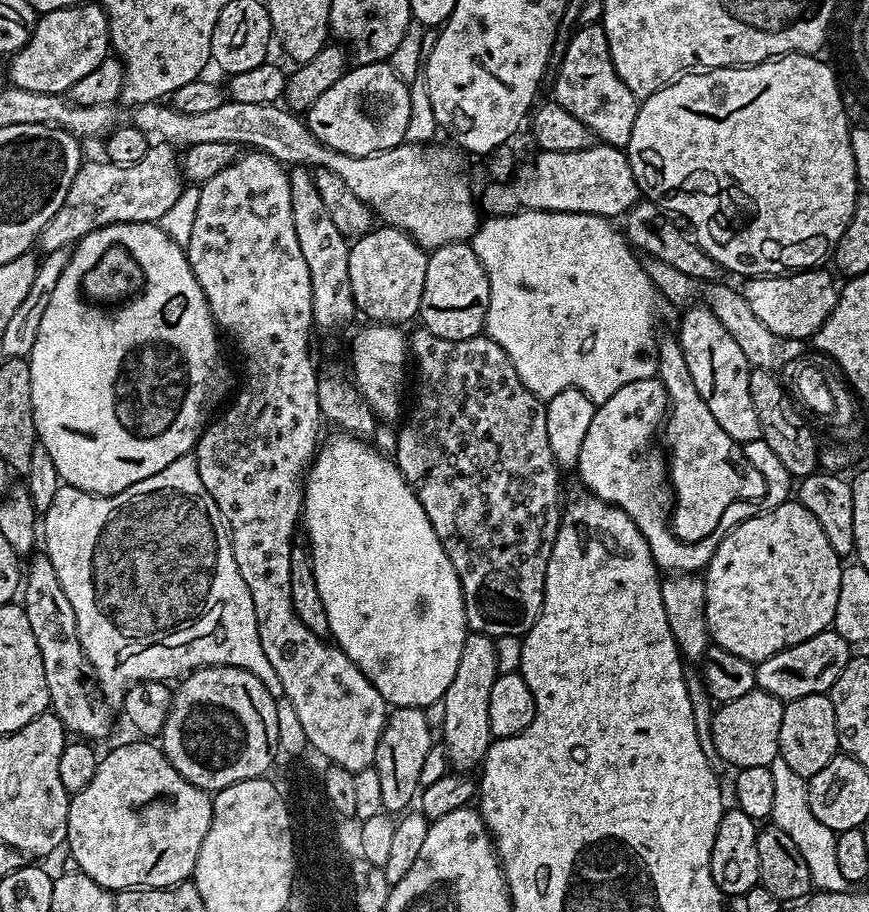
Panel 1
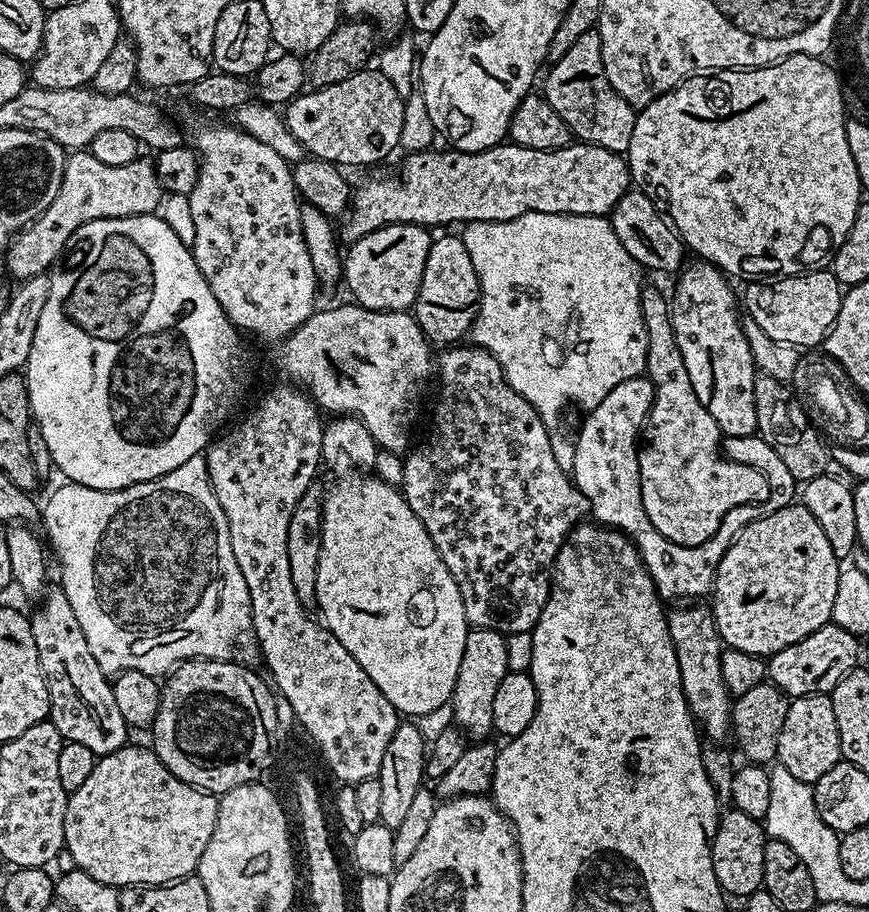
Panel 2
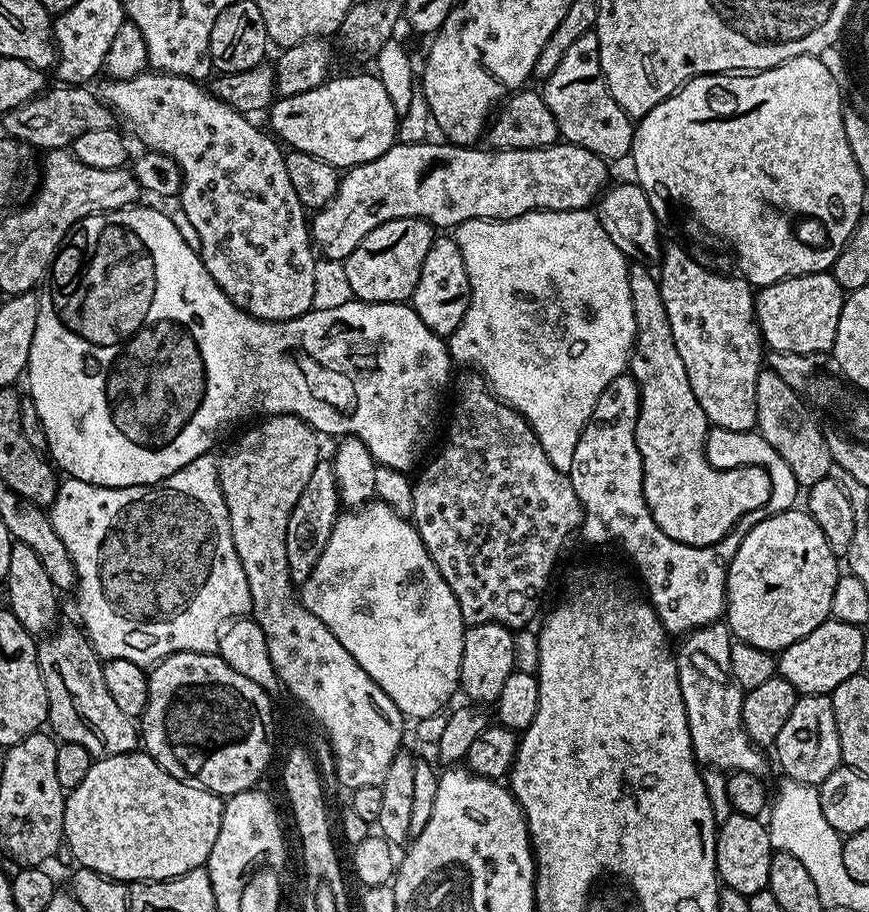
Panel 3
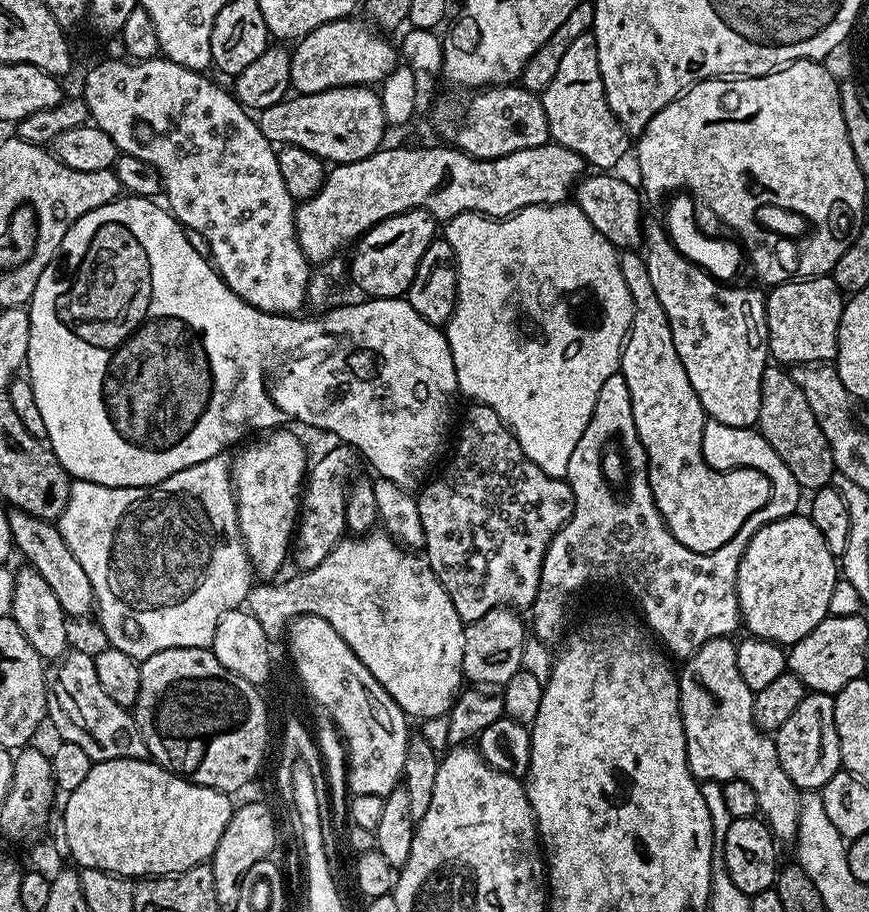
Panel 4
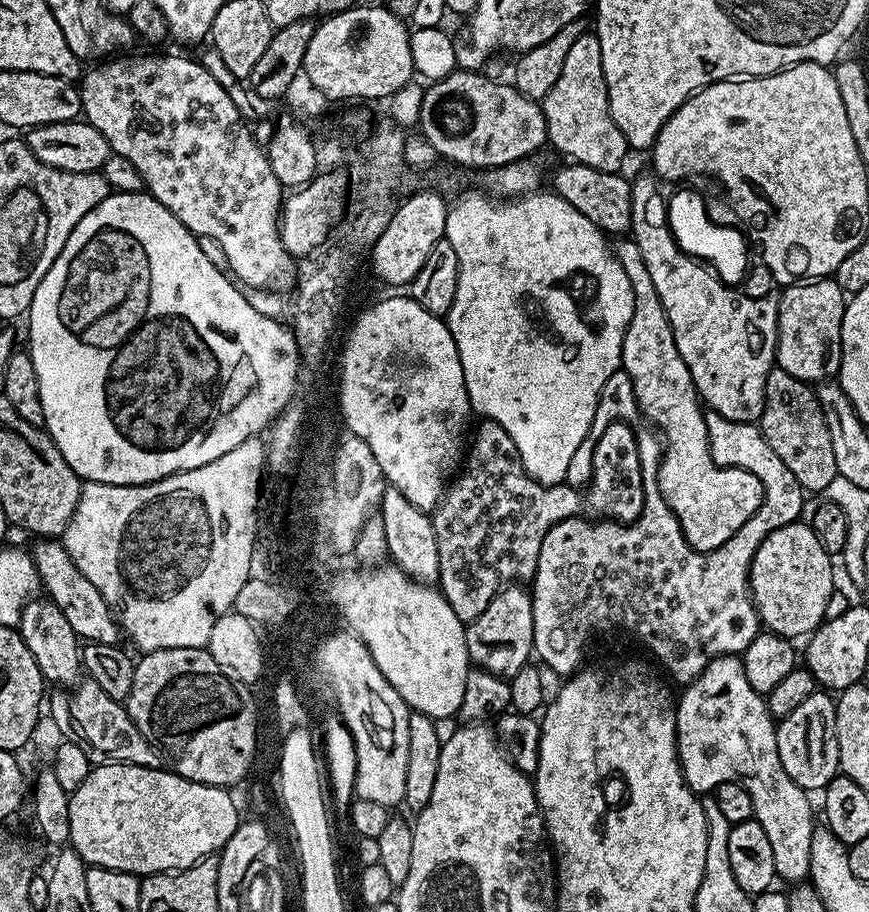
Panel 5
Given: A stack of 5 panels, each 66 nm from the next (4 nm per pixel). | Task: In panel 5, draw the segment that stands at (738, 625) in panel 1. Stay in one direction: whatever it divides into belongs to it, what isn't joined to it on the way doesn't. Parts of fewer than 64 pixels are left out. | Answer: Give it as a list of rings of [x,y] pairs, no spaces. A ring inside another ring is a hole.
[[[807,523],[787,524],[771,532],[758,546],[748,575],[761,625],[776,636],[789,638],[815,632],[825,621],[826,604],[834,591],[832,560]]]

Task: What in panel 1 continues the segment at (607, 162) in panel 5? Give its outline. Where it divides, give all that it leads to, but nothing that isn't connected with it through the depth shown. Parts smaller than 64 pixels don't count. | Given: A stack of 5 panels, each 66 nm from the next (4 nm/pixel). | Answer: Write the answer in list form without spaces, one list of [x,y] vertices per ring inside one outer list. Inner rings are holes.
[[[603,23],[580,24],[571,33],[566,52],[559,57],[558,64],[560,69],[556,72],[556,85],[552,88],[556,95],[553,96],[555,103],[570,110],[578,122],[592,131],[597,141],[612,148],[627,149],[640,105],[638,97],[628,89],[626,82],[618,78],[618,70],[614,70]]]

